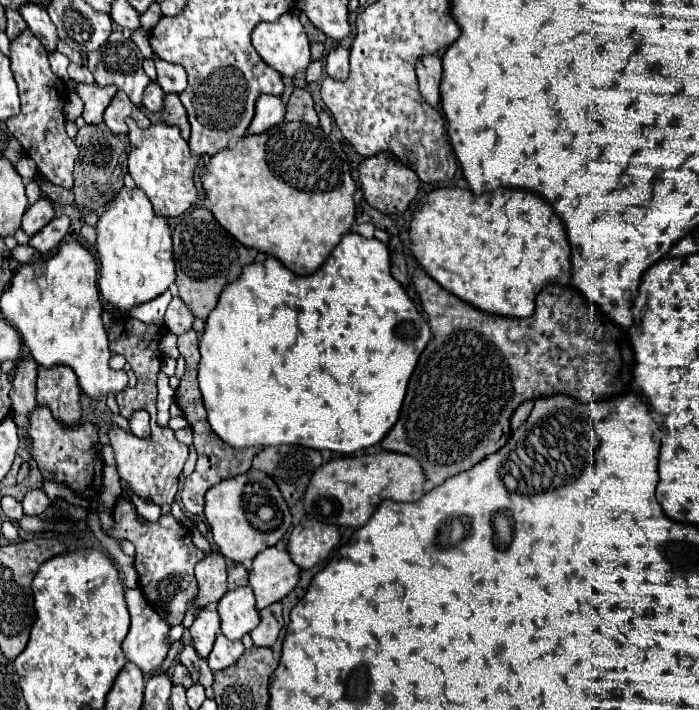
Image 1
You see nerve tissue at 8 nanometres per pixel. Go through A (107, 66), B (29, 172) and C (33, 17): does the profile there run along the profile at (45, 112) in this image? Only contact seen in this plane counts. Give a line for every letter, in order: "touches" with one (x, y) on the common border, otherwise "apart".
A: apart
B: touches (33, 161)
C: touches (38, 39)

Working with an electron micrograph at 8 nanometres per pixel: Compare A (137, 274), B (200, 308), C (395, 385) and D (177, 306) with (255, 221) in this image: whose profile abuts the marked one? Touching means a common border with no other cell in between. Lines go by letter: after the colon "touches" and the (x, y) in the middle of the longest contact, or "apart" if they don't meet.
A: apart
B: touches (228, 231)
C: touches (317, 268)
D: apart

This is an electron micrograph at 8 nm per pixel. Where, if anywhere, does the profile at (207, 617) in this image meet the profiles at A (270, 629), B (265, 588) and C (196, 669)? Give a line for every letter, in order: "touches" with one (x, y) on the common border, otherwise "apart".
A: apart
B: apart
C: touches (197, 653)

